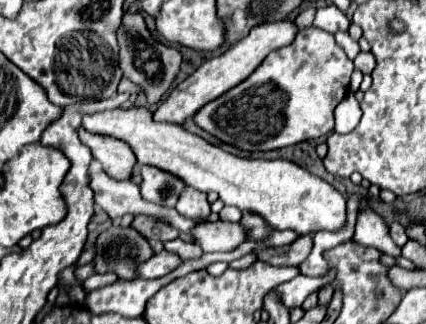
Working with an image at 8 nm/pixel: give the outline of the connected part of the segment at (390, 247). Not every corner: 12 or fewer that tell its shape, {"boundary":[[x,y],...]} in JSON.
{"boundary":[[359,204],[353,240],[391,258],[401,248],[391,240],[385,220]]}

